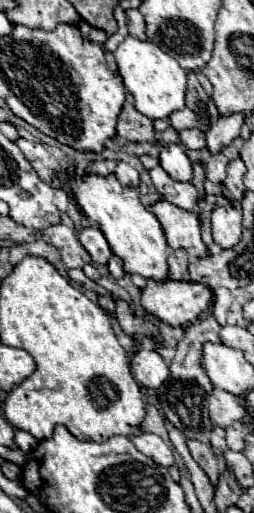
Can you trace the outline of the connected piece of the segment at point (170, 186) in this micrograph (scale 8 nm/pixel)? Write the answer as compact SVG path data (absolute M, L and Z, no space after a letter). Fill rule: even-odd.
M160 166L150 170L150 178L158 190L168 202L184 208L184 210L194 210L198 204L198 192L190 182L174 182Z

